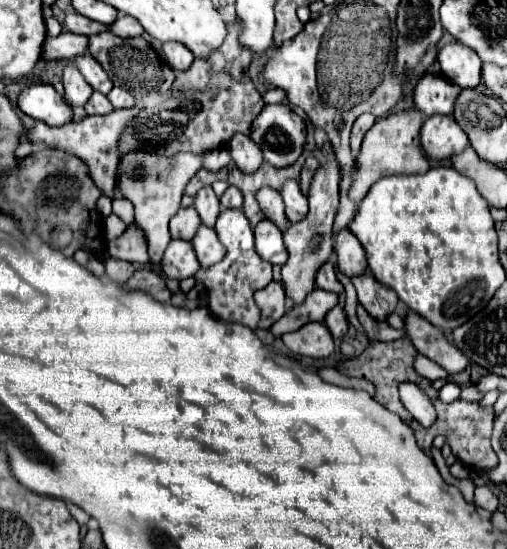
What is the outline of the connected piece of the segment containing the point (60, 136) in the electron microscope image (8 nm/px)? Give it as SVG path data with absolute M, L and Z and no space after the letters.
M135 106L135 108L129 108L129 110L115 110L107 116L87 116L81 122L71 122L71 124L65 124L65 126L59 126L59 128L47 126L43 122L35 122L33 130L27 132L27 140L31 140L33 144L43 144L45 142L45 146L49 146L49 148L59 148L59 150L71 152L71 154L79 156L81 160L85 160L95 184L99 186L99 190L107 198L113 200L115 198L115 186L117 186L115 172L117 172L117 164L119 164L119 154L117 154L119 136L127 128L131 118L137 116L139 110L141 108Z

